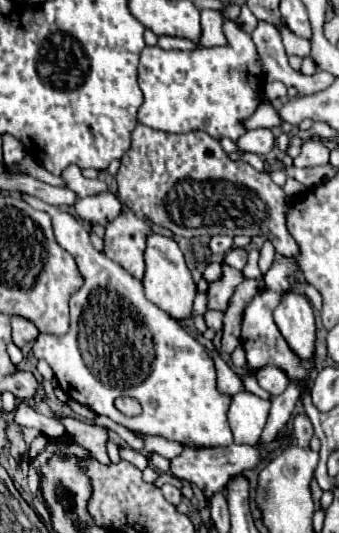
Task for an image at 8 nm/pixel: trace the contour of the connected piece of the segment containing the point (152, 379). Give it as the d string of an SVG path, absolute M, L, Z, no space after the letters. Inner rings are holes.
M21 194L21 198L51 216L53 230L57 242L75 258L79 272L85 284L71 296L71 328L65 336L49 336L39 334L33 344L35 358L43 358L55 372L59 386L79 404L89 406L93 412L109 416L113 422L143 434L159 434L167 440L175 440L183 446L193 448L217 448L217 446L231 446L233 436L227 422L227 410L231 396L217 390L217 372L211 354L203 344L199 344L193 336L189 336L183 326L157 308L153 302L145 298L143 284L135 280L121 264L109 260L103 252L97 252L89 242L89 232L85 226L69 212L63 212L57 206L45 204L43 200ZM131 396L135 398L143 412L139 416L125 416L115 408L115 398Z

